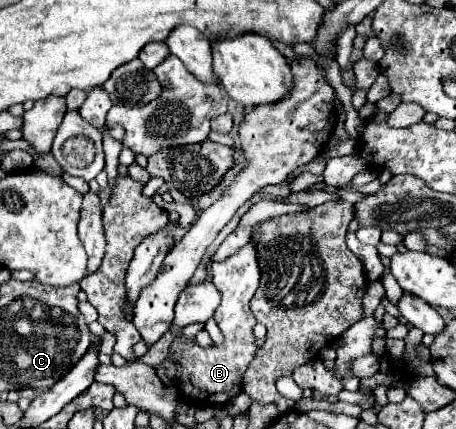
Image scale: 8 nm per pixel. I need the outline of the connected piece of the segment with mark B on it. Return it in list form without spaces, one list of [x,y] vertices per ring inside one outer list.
[[[249,241],[245,247],[241,247],[235,255],[223,261],[213,263],[213,283],[221,291],[221,305],[217,307],[213,319],[217,321],[219,329],[225,335],[225,343],[221,347],[202,348],[195,338],[187,339],[182,331],[175,333],[173,345],[169,348],[169,356],[177,361],[177,377],[181,387],[181,395],[185,395],[185,403],[191,405],[225,405],[231,401],[239,391],[241,391],[241,379],[251,363],[257,347],[253,345],[255,337],[251,333],[253,325],[257,323],[251,309],[249,301],[255,295],[261,279],[261,269],[259,269],[259,259],[257,259],[257,241]]]

